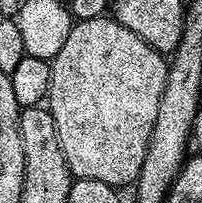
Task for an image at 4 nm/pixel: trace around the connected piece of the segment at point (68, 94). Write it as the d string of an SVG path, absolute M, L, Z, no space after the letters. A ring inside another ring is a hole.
M112 16L78 20L59 53L51 60L51 87L47 98L49 114L55 119L55 131L74 178L99 179L114 187L132 186L143 167L151 131L159 115L159 103L167 83L166 58L156 53L135 31L127 31Z

